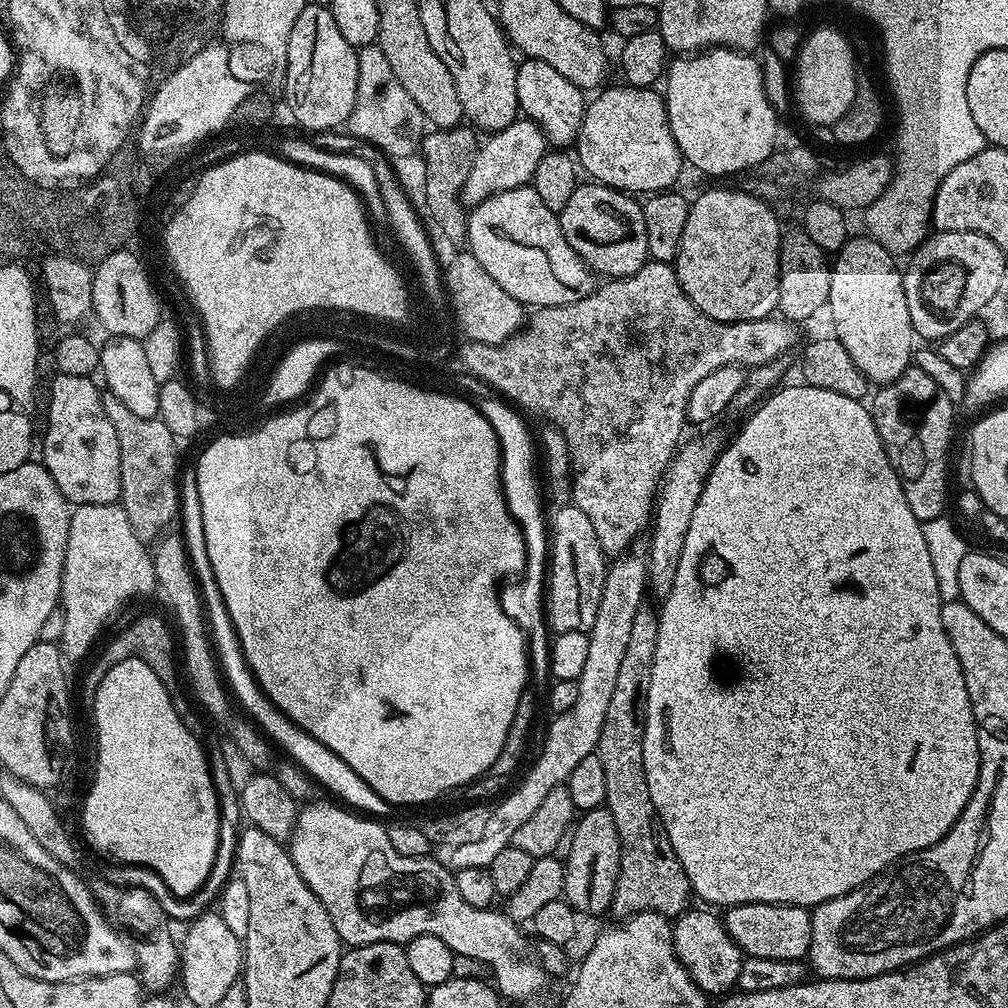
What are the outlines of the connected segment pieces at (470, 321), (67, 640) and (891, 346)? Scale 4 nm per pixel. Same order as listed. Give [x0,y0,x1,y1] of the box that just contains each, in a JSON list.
[[443,250,526,344],[58,503,157,661],[826,234,918,385]]

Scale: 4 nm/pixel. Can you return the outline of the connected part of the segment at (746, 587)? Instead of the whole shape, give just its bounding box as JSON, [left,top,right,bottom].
[642,382,980,910]

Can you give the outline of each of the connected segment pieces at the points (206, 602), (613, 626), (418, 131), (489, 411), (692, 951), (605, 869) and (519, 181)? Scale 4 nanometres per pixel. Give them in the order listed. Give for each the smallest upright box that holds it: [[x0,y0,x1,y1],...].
[[178,471,390,818],[434,554,648,873],[346,44,426,158],[478,399,550,685],[672,906,744,998],[564,806,620,913],[460,118,546,206]]

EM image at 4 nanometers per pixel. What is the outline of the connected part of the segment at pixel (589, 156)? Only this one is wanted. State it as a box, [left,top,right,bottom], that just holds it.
[574,87,682,194]

